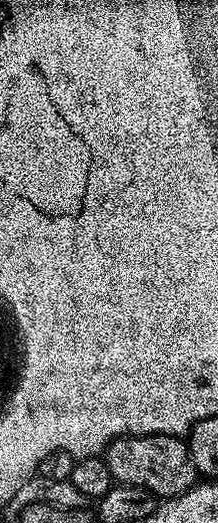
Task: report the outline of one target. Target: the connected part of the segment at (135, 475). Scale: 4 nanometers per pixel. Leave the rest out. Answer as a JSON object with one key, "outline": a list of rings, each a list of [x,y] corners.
{"outline":[[[136,434],[129,438],[115,438],[106,447],[104,457],[115,483],[139,486],[149,490],[151,494],[162,500],[175,498],[176,495],[191,490],[200,478],[198,469],[192,464],[190,449],[186,447],[186,443],[181,437],[173,438],[167,434]]]}

